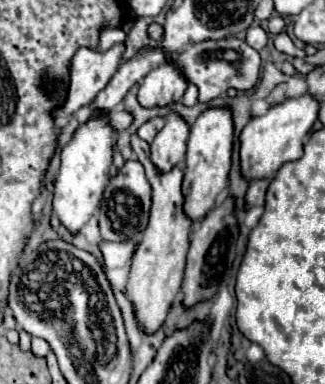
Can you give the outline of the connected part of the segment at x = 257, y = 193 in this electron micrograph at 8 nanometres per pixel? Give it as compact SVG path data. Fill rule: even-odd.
M263 178L263 180L253 180L249 190L247 190L247 196L245 196L245 202L247 202L247 208L251 206L257 206L257 204L265 204L265 192L269 188L271 180L269 178Z

